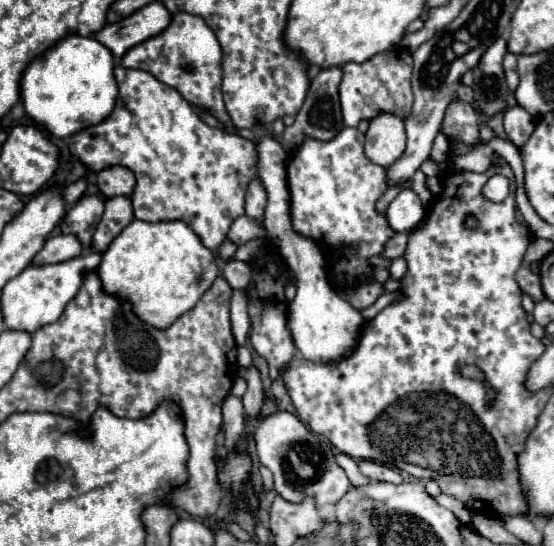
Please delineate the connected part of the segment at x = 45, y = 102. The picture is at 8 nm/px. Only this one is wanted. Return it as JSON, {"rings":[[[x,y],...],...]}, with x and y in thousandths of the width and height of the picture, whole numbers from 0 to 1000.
{"rings":[[[130,62],[47,121],[36,150],[36,179],[43,190],[43,205],[58,216],[61,227],[87,238],[87,245],[97,253],[119,253],[148,238],[148,231],[177,227],[184,223],[184,216],[191,216],[191,209],[199,209],[199,201],[206,201],[206,179],[213,176],[213,158],[206,150],[202,125],[206,125],[206,103],[199,99],[199,92],[191,92],[191,84],[184,84],[166,66],[152,70]]]}

